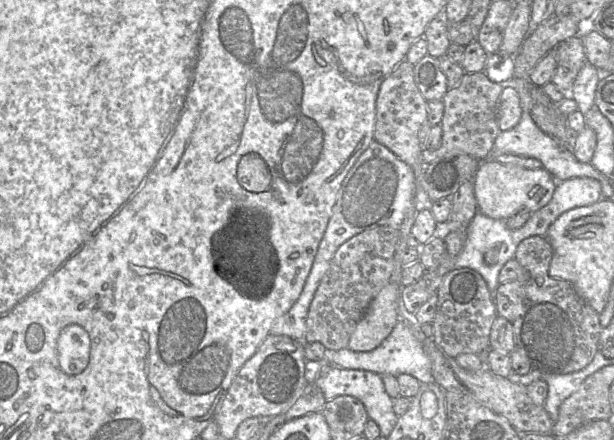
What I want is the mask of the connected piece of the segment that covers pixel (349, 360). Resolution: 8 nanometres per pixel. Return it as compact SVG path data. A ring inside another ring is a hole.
M400 294L399 321L395 325L395 327L391 331L391 333L388 335L388 337L377 348L375 348L372 351L368 351L368 352L353 351L353 350L349 349L349 348L343 348L343 349L340 349L338 351L328 351L328 349L326 349L326 356L325 356L324 359L328 360L332 366L336 366L336 367L339 367L341 369L362 369L362 370L368 370L368 371L375 372L375 373L377 373L379 375L390 374L390 375L398 376L399 374L409 374L409 375L412 375L413 377L415 377L420 383L435 383L434 377L433 377L432 372L431 372L431 365L430 365L429 358L427 357L427 355L425 354L425 352L423 350L422 342L423 342L423 339L427 338L427 337L422 332L421 325L422 324L419 324L415 320L415 315L414 314L407 313L404 310L404 307L403 307L403 305L401 303L401 294Z

